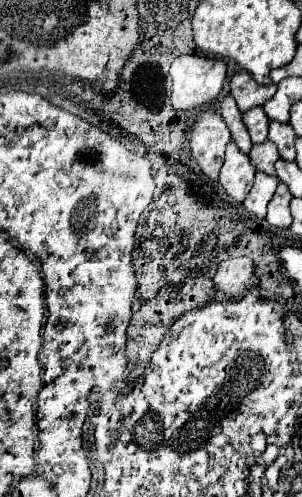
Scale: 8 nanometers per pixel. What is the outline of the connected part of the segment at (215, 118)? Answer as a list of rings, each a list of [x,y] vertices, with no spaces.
[[[204,111],[196,117],[190,137],[192,155],[198,161],[200,171],[212,181],[218,181],[218,173],[224,163],[224,151],[230,141],[230,131],[216,111]]]

